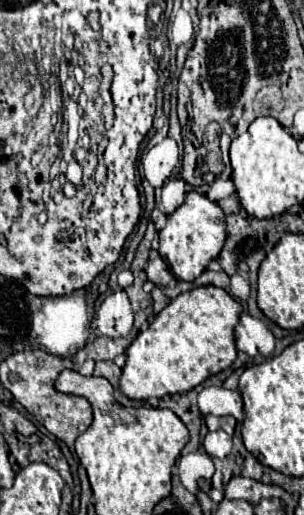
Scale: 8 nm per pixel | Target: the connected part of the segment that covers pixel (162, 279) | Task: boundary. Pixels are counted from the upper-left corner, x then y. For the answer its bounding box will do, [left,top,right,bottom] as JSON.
[145,256,173,286]

